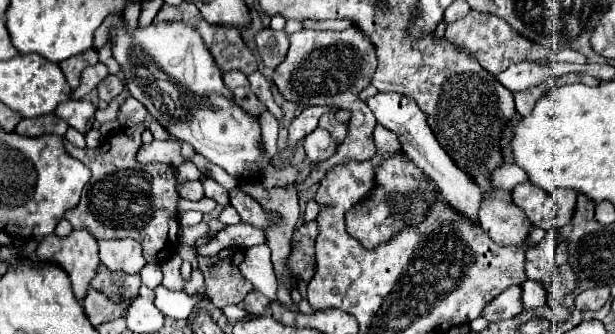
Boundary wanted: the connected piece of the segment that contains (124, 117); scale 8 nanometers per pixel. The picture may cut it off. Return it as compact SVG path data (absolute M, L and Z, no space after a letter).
M127 96L125 102L121 104L119 112L117 112L117 122L121 126L127 126L127 124L141 124L147 120L147 108L143 108L143 104L139 104L133 96Z

